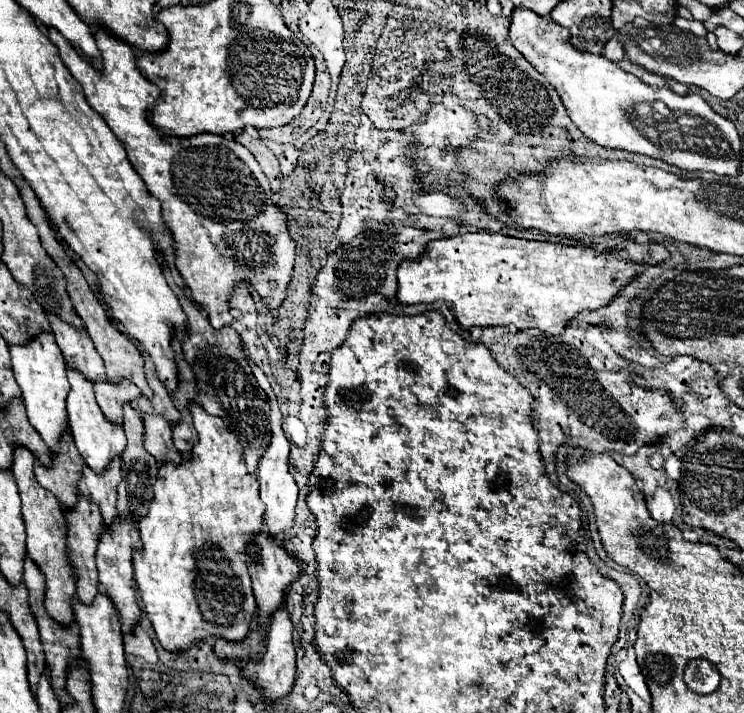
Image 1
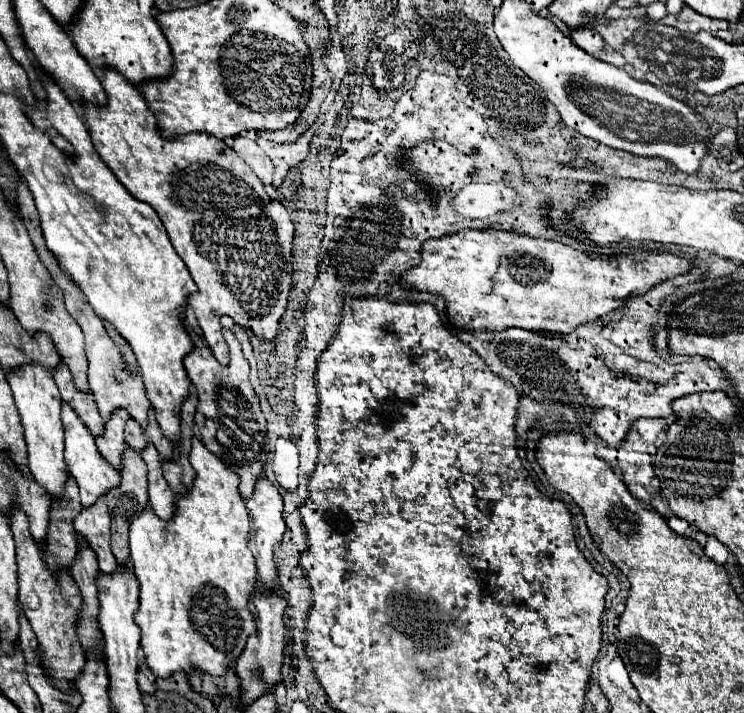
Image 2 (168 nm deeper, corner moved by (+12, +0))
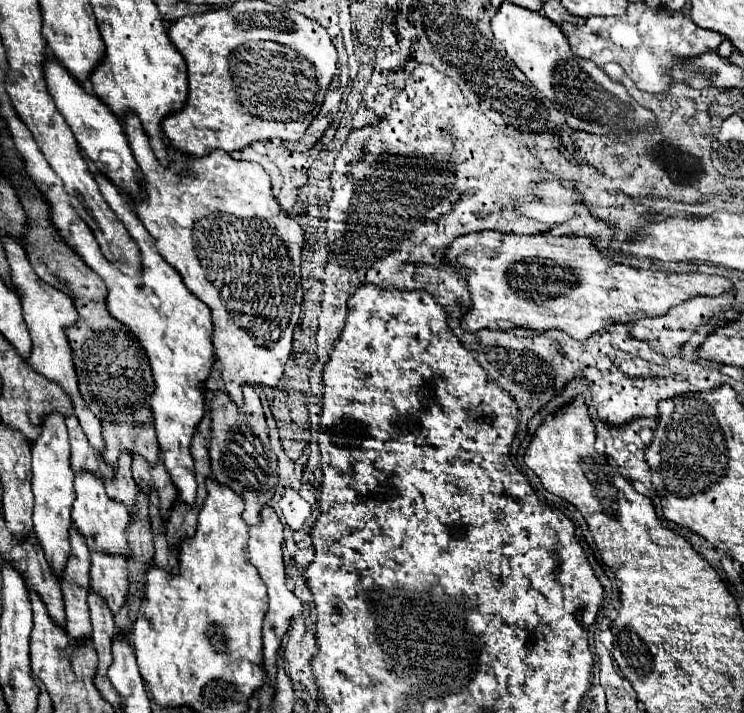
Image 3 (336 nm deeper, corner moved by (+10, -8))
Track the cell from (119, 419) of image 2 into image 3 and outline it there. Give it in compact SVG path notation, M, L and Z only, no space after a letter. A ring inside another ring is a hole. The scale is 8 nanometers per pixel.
M122 450L120 458L118 458L118 470L114 472L114 476L108 480L104 478L104 486L106 486L106 494L118 502L122 502L128 512L132 512L134 508L134 502L136 502L136 482L130 474L130 452L128 450Z

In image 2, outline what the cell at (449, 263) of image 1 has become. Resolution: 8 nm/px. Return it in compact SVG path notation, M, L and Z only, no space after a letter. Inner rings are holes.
M460 230L450 236L426 240L420 266L402 274L400 286L442 296L448 304L450 322L464 330L524 328L568 334L576 326L598 320L600 316L616 310L628 298L642 296L652 286L690 272L692 266L694 264L690 260L674 254L656 254L642 250L636 254L592 258L586 252L580 252L556 240L530 238L504 230Z

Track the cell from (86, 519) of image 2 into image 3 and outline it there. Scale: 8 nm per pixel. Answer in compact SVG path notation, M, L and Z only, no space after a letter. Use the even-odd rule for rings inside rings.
M92 554L90 586L108 602L108 608L116 614L128 594L126 558L110 558L110 554Z

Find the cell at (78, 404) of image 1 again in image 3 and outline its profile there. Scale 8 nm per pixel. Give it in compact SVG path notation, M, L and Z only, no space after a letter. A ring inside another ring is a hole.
M76 472L74 490L76 490L76 500L74 500L74 510L72 510L72 522L86 538L88 548L128 556L130 548L124 534L124 528L128 526L128 520L130 520L128 510L120 502L114 502L106 494L102 480L90 472Z

